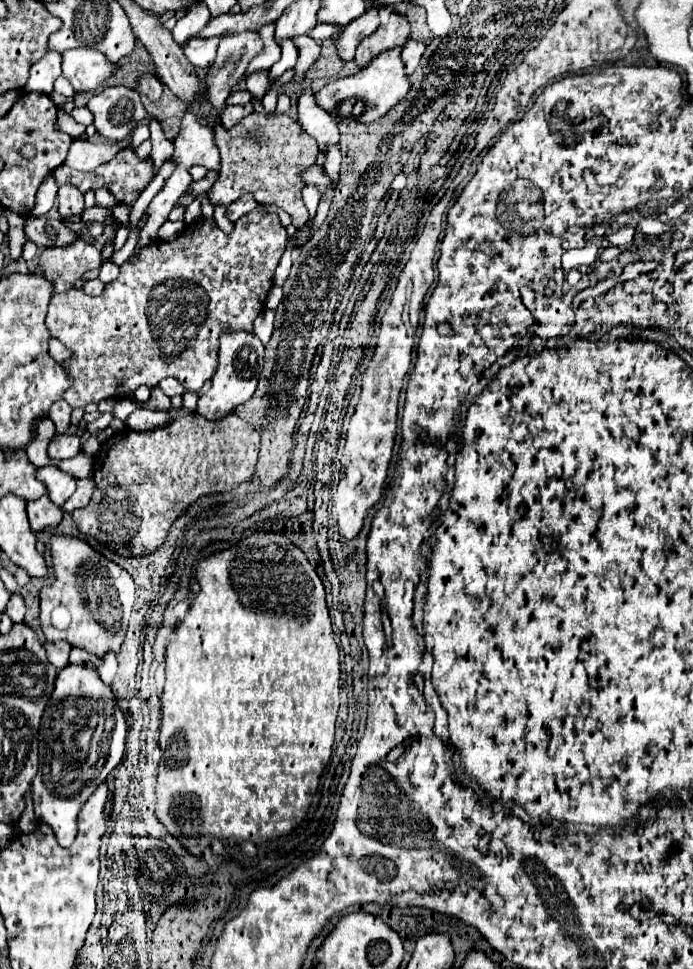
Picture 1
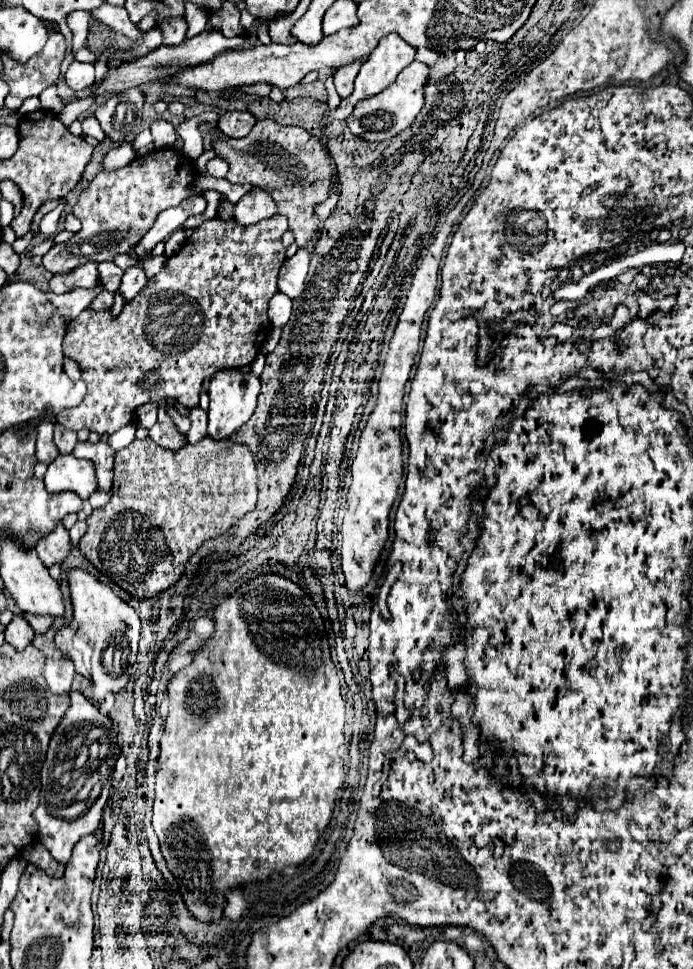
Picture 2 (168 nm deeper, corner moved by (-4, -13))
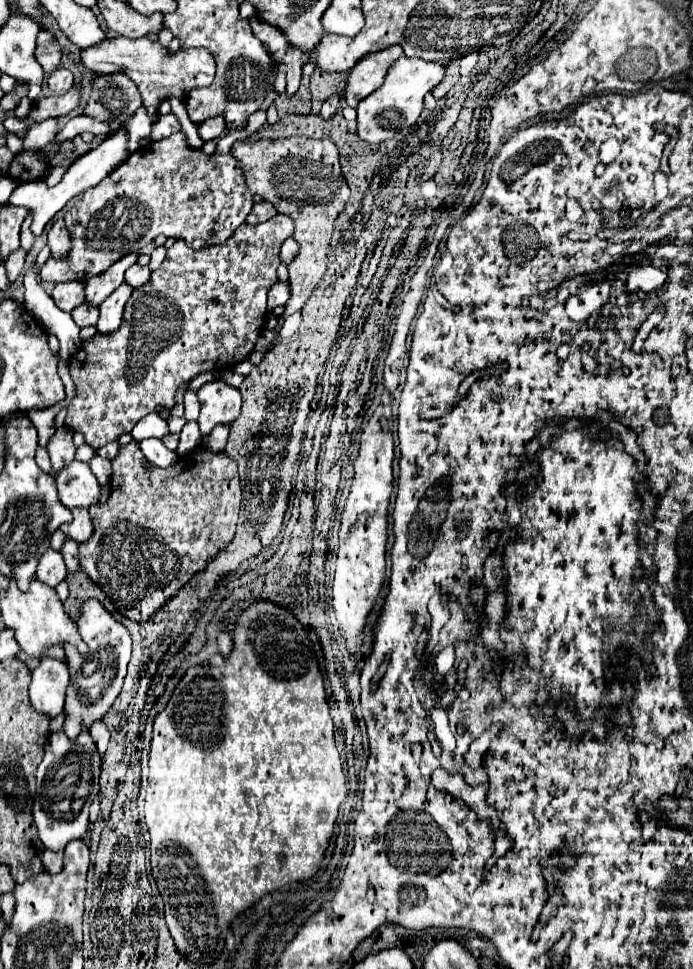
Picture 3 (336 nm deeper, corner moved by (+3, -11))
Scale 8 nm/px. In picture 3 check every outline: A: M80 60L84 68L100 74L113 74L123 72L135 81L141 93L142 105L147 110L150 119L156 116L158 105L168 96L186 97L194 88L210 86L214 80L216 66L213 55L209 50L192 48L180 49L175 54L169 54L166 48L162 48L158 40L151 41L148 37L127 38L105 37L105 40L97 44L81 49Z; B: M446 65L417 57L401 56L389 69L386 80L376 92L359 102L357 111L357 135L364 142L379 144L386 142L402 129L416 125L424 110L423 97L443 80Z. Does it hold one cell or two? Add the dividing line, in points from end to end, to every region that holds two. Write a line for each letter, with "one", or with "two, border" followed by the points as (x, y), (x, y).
A: one
B: one

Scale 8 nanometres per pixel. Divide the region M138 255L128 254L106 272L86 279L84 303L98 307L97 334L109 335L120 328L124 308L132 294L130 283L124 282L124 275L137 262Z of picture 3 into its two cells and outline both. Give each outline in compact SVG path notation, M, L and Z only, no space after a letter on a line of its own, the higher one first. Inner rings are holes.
M128 254L121 258L121 261L112 264L106 272L86 279L84 303L91 307L99 307L120 284L123 284L125 271L137 262L138 255Z
M130 283L120 284L98 307L97 334L109 335L119 329L124 308L132 294Z

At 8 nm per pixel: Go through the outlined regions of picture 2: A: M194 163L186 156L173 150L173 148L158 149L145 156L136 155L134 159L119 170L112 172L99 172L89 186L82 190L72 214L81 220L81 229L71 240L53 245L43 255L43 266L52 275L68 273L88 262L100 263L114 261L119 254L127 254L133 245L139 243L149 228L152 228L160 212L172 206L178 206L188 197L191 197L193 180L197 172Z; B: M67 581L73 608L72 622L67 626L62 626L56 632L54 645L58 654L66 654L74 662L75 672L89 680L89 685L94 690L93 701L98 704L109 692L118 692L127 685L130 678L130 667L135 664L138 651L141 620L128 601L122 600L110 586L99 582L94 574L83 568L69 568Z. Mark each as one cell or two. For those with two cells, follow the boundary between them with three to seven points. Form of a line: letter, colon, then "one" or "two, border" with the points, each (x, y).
A: one
B: one

